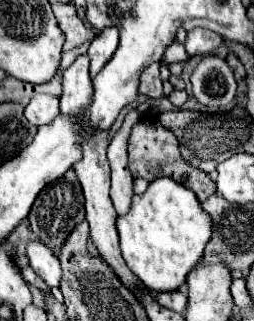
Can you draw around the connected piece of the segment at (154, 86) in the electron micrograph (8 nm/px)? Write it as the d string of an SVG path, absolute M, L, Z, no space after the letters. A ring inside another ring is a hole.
M151 63L149 67L143 69L141 73L141 83L139 83L139 93L149 95L149 97L163 97L163 83L159 79L159 67L161 63Z

